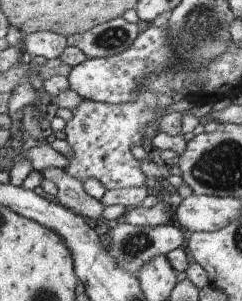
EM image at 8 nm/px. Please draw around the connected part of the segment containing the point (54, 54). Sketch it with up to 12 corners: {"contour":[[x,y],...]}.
{"contour":[[55,32],[24,35],[27,57],[55,60],[67,40]]}

